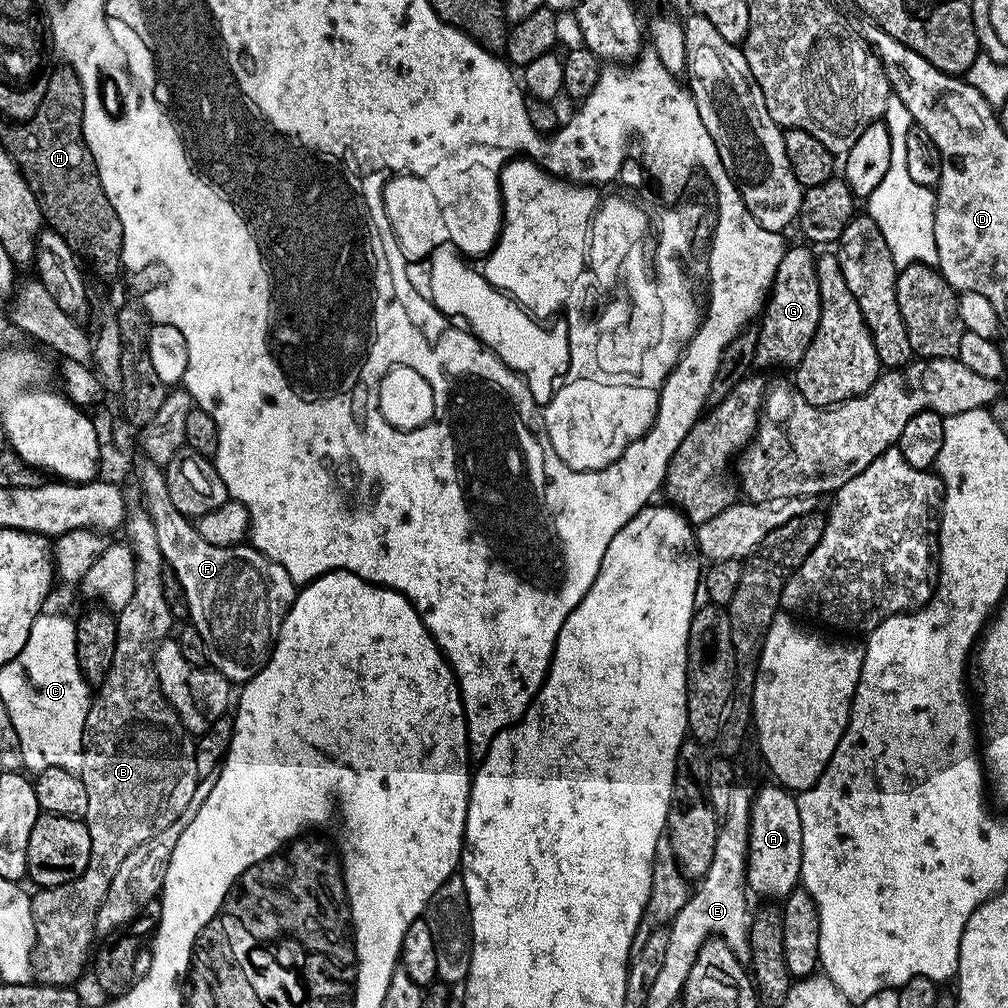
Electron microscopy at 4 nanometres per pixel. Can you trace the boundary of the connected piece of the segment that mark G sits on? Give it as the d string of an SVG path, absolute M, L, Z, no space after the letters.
M785 247L782 262L778 262L776 281L766 297L762 319L758 324L758 342L755 367L795 369L802 362L820 317L820 290L813 249Z

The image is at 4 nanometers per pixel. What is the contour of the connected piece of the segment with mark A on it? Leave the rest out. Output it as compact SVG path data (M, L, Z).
M779 783L764 784L752 796L752 805L748 813L748 870L746 884L760 896L773 896L773 901L783 901L785 896L797 891L802 870L802 818L798 818L798 802L789 789Z

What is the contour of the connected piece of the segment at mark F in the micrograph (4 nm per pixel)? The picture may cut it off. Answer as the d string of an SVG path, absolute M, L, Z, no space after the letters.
M147 458L141 459L135 465L134 472L140 475L140 488L144 491L143 505L154 522L154 530L158 533L158 546L164 555L164 563L173 567L178 582L185 592L186 602L189 606L188 620L206 642L208 651L208 664L215 671L221 672L230 682L246 682L254 678L266 666L272 657L272 647L280 633L284 616L296 601L298 585L270 558L266 558L257 548L247 543L235 544L233 548L214 546L206 542L198 534L195 523L189 517L183 516L170 502L170 490L166 490L164 468Z

